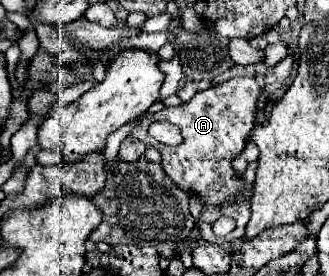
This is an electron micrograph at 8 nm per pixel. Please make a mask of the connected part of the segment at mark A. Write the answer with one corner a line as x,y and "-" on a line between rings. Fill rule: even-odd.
233,77
207,91
195,93
193,99
181,103
179,107
165,107
155,115
143,117
131,131
135,139
153,145
161,151
163,157
161,167
179,189
183,189
187,195
195,193
201,197
203,211
195,227
199,231
199,239
205,243
223,245
239,239
245,233
245,225
249,221
249,199
253,197
253,185
237,177
237,173
231,167
231,161
235,155
239,155
245,149
251,137
251,131
255,127
255,111
257,111
259,95
261,95
261,87
255,81
255,77
-
163,119
181,129
185,139
183,145
169,147
149,137
147,133
149,125
153,121
163,121
-
221,215
229,215
237,221
235,231
231,231
225,237
217,237
211,231
211,223

